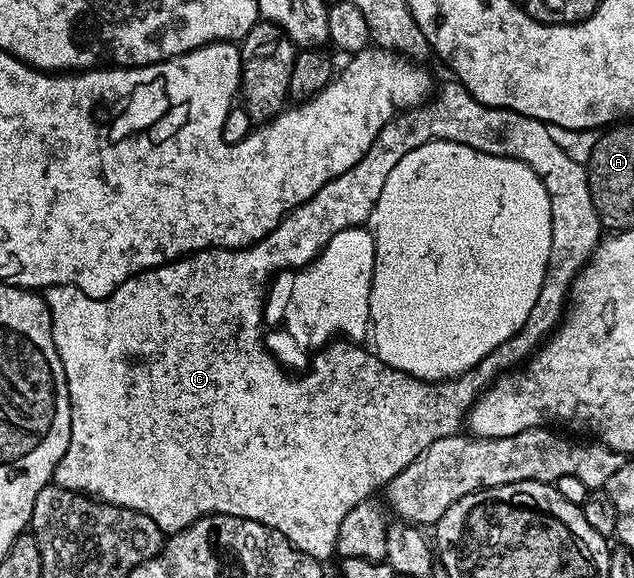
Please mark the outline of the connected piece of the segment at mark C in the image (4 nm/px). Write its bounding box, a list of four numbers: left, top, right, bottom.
[45,83,601,562]

